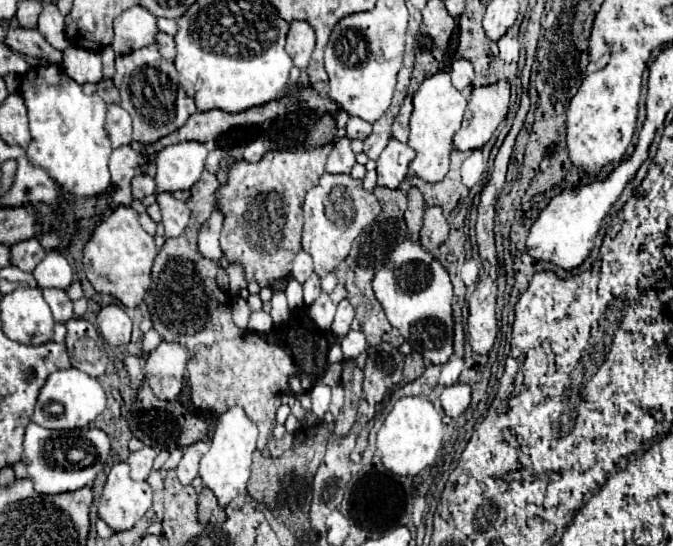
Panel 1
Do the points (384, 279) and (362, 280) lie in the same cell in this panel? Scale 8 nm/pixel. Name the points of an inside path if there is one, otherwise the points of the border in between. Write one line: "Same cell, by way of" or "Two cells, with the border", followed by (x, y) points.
Two cells, with the border (382, 307), (374, 295), (372, 281), (377, 270), (385, 265), (391, 253)

